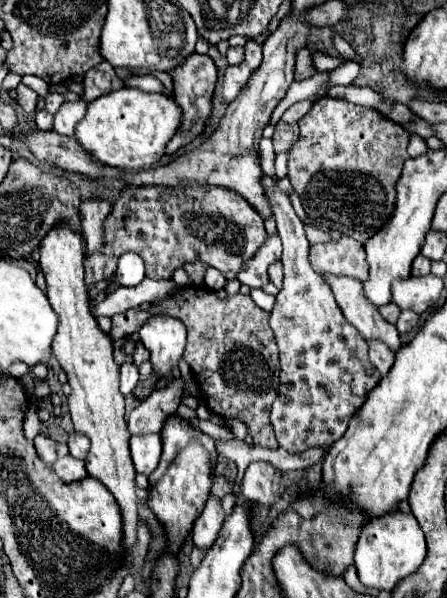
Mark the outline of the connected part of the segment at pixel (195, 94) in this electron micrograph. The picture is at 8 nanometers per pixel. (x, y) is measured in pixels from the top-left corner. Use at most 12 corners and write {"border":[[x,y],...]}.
{"border":[[193,52],[171,68],[173,98],[183,110],[167,142],[175,154],[211,116],[217,68]]}

